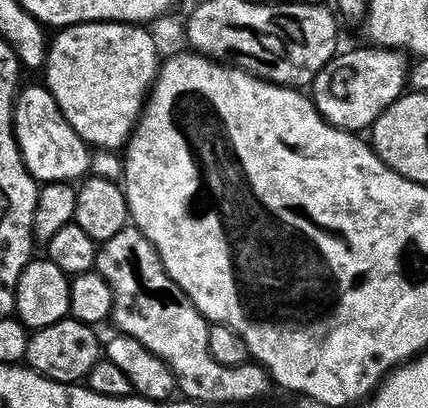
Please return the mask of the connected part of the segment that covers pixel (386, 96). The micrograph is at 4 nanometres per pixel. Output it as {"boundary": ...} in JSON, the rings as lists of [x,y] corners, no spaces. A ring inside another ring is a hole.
{"boundary":[[[396,49],[372,50],[376,51],[341,54],[332,60],[330,66],[322,68],[311,84],[310,95],[317,111],[333,127],[342,131],[367,132],[382,112],[400,100],[409,86],[410,67],[408,69],[408,59],[404,53]]]}

